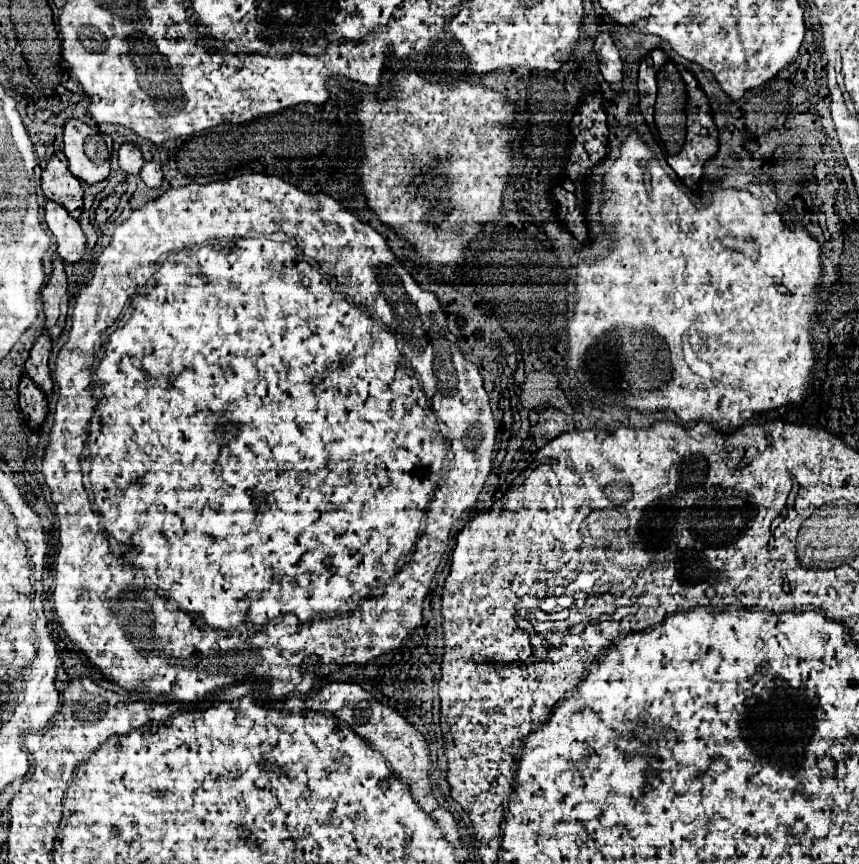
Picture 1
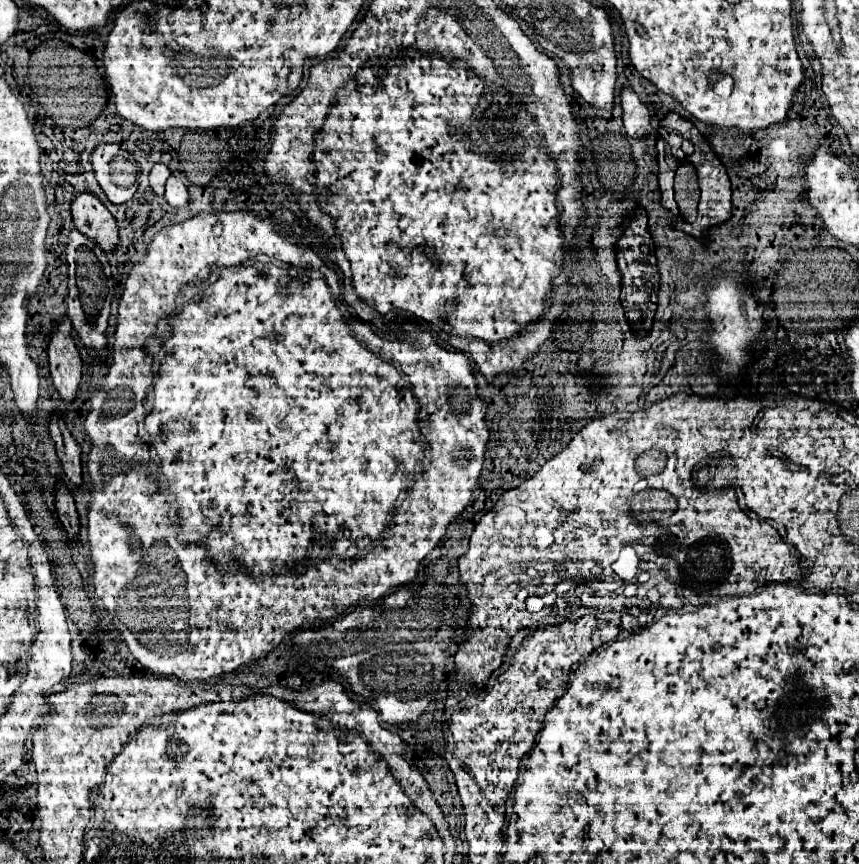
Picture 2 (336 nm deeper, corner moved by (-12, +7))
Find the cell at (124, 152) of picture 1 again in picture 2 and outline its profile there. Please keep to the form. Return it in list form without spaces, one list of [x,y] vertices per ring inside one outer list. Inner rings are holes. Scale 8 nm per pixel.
[[[162,162],[154,164],[154,168],[148,174],[148,180],[150,180],[150,186],[156,194],[160,194],[160,196],[164,194],[164,184],[166,184],[168,176],[170,176],[170,170],[168,170],[166,164],[162,164]]]

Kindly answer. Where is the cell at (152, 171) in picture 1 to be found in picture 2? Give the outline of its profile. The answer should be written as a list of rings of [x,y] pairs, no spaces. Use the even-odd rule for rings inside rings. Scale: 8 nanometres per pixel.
[[[170,176],[166,182],[166,194],[164,198],[168,200],[170,206],[184,206],[188,202],[188,190],[186,184],[178,176]]]

